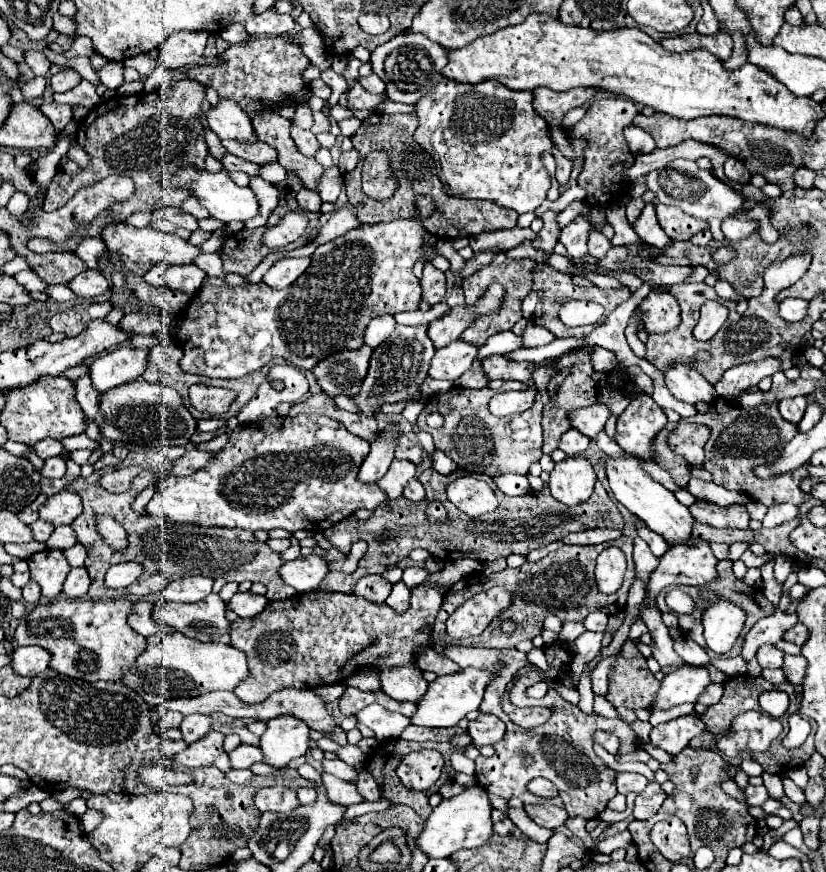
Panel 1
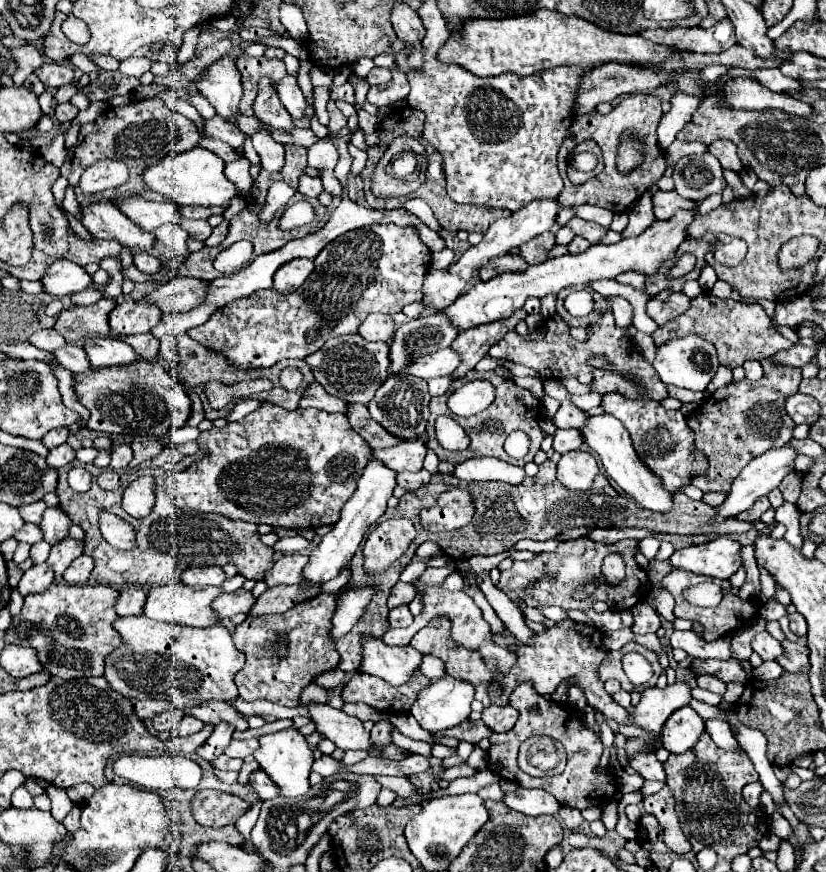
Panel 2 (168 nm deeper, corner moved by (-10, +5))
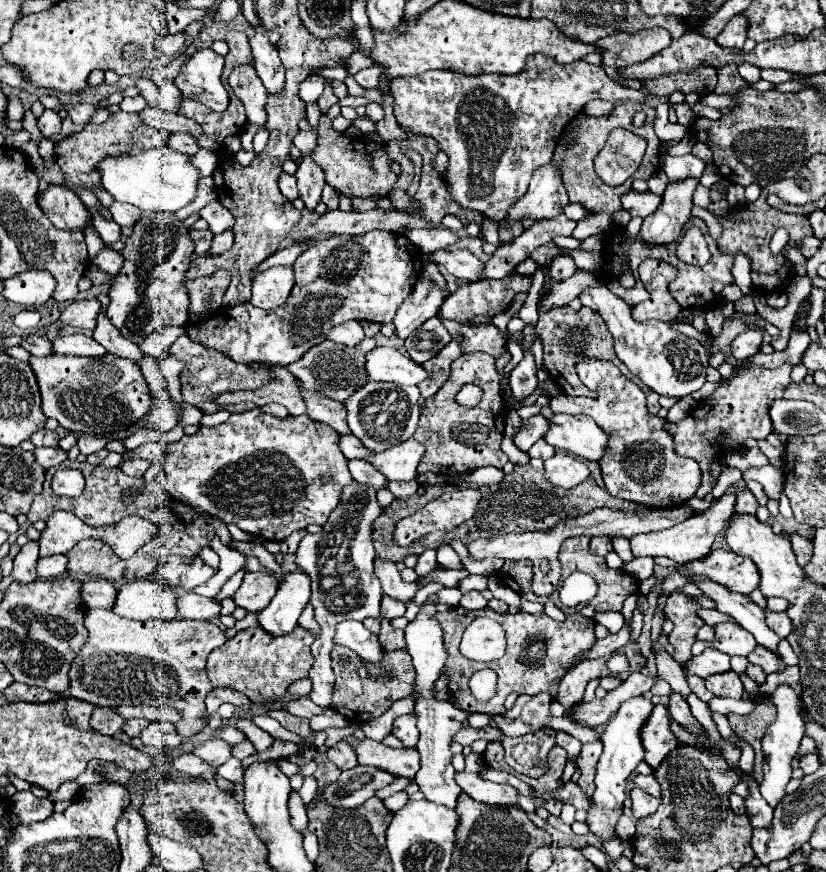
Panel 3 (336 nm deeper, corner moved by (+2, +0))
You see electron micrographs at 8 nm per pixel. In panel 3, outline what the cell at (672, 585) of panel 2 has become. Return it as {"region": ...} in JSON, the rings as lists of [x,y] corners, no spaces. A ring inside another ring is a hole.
{"region":[[[675,592],[667,598],[663,612],[665,612],[665,618],[669,618],[675,624],[673,632],[669,634],[669,642],[675,646],[673,658],[677,662],[691,658],[691,646],[697,640],[697,630],[705,624],[697,616],[699,610],[701,610],[701,604],[683,592]]]}

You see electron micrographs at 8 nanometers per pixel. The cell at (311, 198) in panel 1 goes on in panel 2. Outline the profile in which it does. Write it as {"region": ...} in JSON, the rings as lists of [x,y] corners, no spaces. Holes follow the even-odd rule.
{"region":[[[301,175],[299,177],[299,193],[305,197],[317,197],[319,193],[323,193],[323,185],[319,177],[309,177],[309,175]]]}

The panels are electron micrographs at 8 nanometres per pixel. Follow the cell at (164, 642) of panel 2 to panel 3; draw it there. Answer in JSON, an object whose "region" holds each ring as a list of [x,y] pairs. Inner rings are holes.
{"region":[[[89,608],[85,614],[85,626],[89,630],[89,640],[81,648],[79,656],[71,662],[69,678],[71,688],[69,694],[87,700],[95,706],[137,706],[137,704],[149,704],[149,706],[173,706],[183,714],[183,720],[177,724],[177,732],[181,738],[193,736],[197,730],[203,728],[203,722],[199,720],[205,714],[205,698],[209,692],[213,692],[213,686],[209,684],[205,662],[207,656],[225,644],[225,634],[219,626],[207,622],[207,620],[147,620],[137,622],[129,618],[121,618],[111,610],[101,608]]]}

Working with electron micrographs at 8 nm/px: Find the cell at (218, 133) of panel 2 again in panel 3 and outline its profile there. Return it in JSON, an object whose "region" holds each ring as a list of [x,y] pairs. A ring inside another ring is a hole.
{"region":[[[145,108],[145,110],[141,110],[141,118],[143,118],[143,122],[153,124],[155,128],[165,130],[169,134],[189,132],[195,138],[201,136],[201,124],[193,124],[189,118],[185,118],[181,114],[171,114],[161,108]]]}

